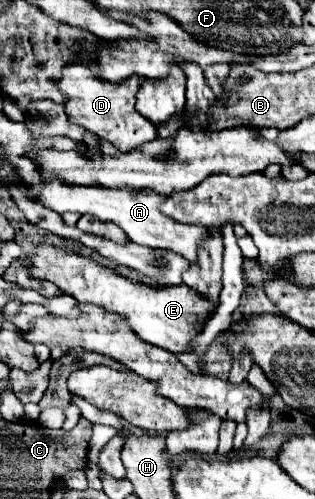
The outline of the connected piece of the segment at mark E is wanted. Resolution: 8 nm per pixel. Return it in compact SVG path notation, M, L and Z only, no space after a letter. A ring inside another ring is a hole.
M40 242L38 248L22 260L34 280L48 280L56 284L64 294L70 294L76 302L96 304L108 312L116 312L126 318L128 326L136 336L152 346L160 346L170 350L172 354L192 352L192 338L204 330L204 322L210 314L216 312L216 304L200 298L186 284L178 286L158 286L158 284L142 284L134 282L90 258L78 256L68 250L60 250L52 244ZM196 322L200 326L196 326Z

